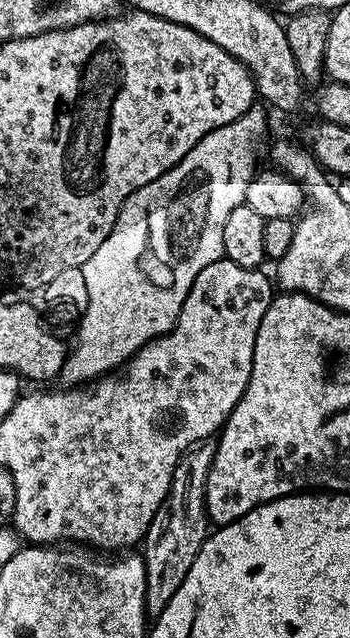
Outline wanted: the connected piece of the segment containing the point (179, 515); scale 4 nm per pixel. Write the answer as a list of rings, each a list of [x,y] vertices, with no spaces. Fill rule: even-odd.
[[[211,441],[196,443],[184,453],[173,469],[169,493],[143,537],[141,554],[145,561],[145,605],[148,616],[158,616],[165,605],[173,601],[173,593],[181,589],[185,573],[189,573],[201,545],[207,540],[209,520],[205,493],[214,456],[215,443]]]

